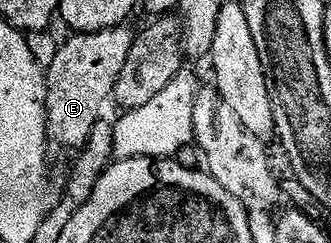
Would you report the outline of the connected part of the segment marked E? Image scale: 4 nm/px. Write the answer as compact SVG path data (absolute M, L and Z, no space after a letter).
M126 24L115 29L106 29L96 33L75 33L68 41L64 40L57 51L57 59L46 66L47 74L47 135L52 146L60 145L63 149L78 151L87 144L93 127L104 116L103 108L114 98L118 77L121 75L125 61L129 58L134 45L134 32L127 30Z

